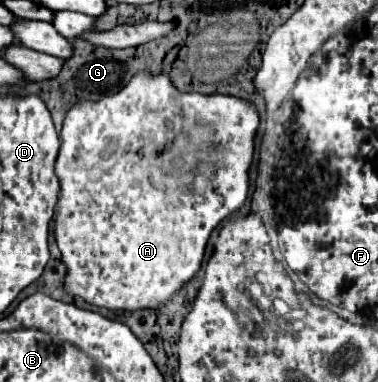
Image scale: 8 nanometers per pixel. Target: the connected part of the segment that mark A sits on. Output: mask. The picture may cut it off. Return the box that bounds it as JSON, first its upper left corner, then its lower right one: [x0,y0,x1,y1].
[53,73,259,311]

